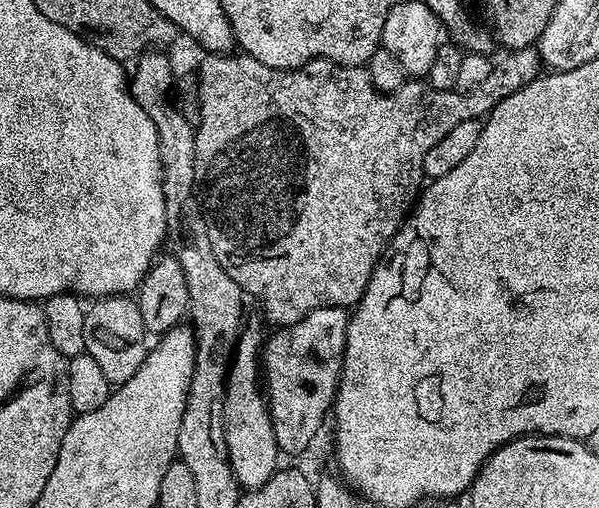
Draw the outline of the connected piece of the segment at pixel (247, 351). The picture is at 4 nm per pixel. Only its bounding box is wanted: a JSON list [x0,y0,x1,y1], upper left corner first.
[224,326,280,489]

